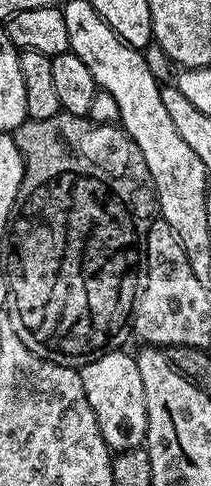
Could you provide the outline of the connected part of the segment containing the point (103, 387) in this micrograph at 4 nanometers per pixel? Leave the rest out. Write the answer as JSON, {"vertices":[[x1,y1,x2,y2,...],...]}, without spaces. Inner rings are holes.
{"vertices":[[124,352,107,353,102,355,102,359,94,359,94,363,86,363,79,370,86,399,98,423,98,431,102,431,102,439,112,451,141,448,145,444,144,436,148,430,142,375,138,372,135,356,131,352]]}

